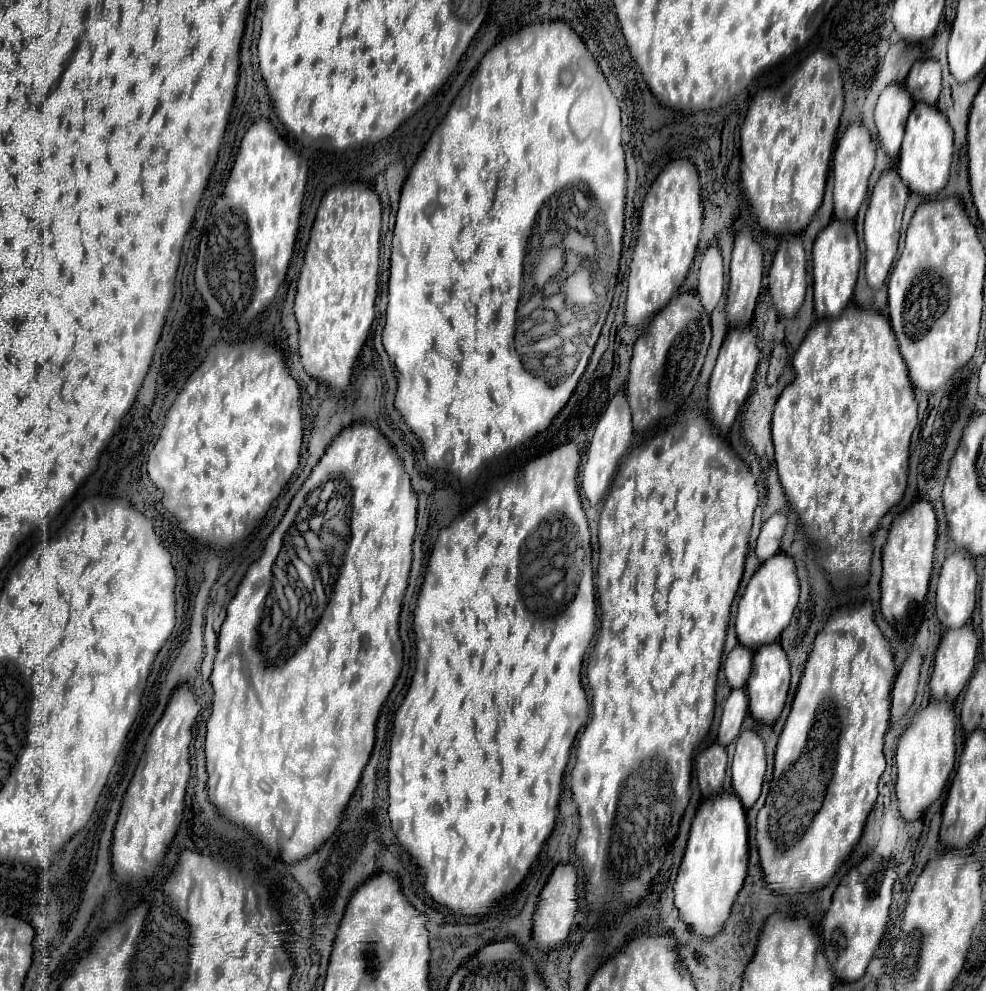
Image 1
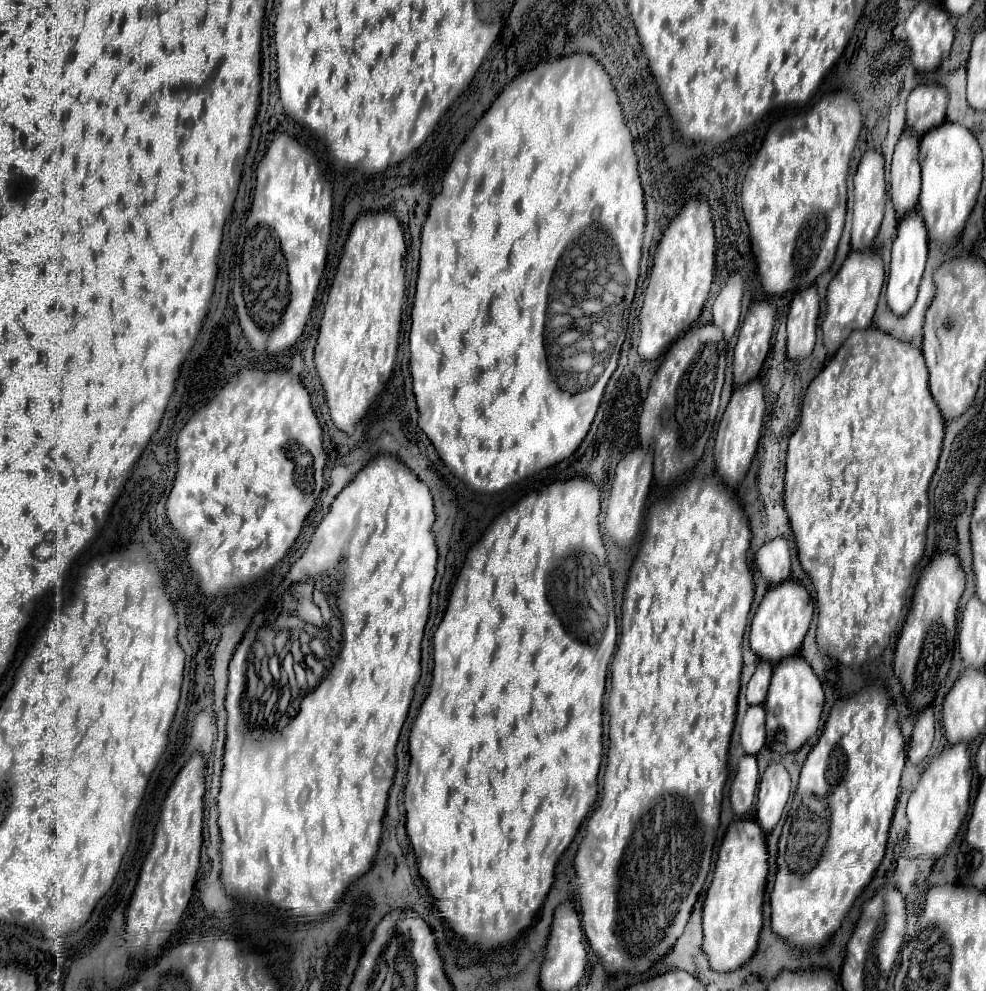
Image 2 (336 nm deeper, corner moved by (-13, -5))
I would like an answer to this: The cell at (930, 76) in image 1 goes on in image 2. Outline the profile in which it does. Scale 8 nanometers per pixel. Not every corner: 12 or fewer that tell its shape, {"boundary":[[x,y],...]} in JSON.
{"boundary":[[918,85],[906,127],[924,135],[946,121],[948,89]]}

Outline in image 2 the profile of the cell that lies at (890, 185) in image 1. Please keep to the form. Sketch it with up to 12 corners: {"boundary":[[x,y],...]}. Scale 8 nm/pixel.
{"boundary":[[922,217],[900,219],[892,243],[886,301],[904,315],[926,265]]}

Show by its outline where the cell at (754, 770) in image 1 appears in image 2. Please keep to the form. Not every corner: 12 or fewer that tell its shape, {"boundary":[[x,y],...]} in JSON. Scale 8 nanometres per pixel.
{"boundary":[[770,763],[762,773],[756,819],[764,833],[780,821],[788,771]]}

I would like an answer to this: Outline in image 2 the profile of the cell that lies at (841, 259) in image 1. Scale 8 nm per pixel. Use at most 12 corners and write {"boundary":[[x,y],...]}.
{"boundary":[[850,251],[830,281],[822,335],[828,355],[872,325],[882,257]]}

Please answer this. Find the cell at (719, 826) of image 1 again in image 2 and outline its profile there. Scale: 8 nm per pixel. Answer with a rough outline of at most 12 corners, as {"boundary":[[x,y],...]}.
{"boundary":[[758,821],[730,823],[702,907],[714,971],[752,957],[768,875]]}

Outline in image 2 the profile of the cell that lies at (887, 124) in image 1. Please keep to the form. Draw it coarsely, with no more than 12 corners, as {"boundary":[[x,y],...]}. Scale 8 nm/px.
{"boundary":[[904,131],[890,169],[898,217],[920,195],[920,137]]}

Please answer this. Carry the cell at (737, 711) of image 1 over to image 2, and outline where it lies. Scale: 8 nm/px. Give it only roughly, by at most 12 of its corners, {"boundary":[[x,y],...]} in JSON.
{"boundary":[[748,707],[740,743],[756,755],[766,741],[764,707]]}

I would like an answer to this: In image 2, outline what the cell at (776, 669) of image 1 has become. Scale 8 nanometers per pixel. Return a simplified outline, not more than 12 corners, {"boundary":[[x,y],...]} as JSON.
{"boundary":[[800,655],[772,673],[766,731],[796,753],[818,727],[824,691]]}

